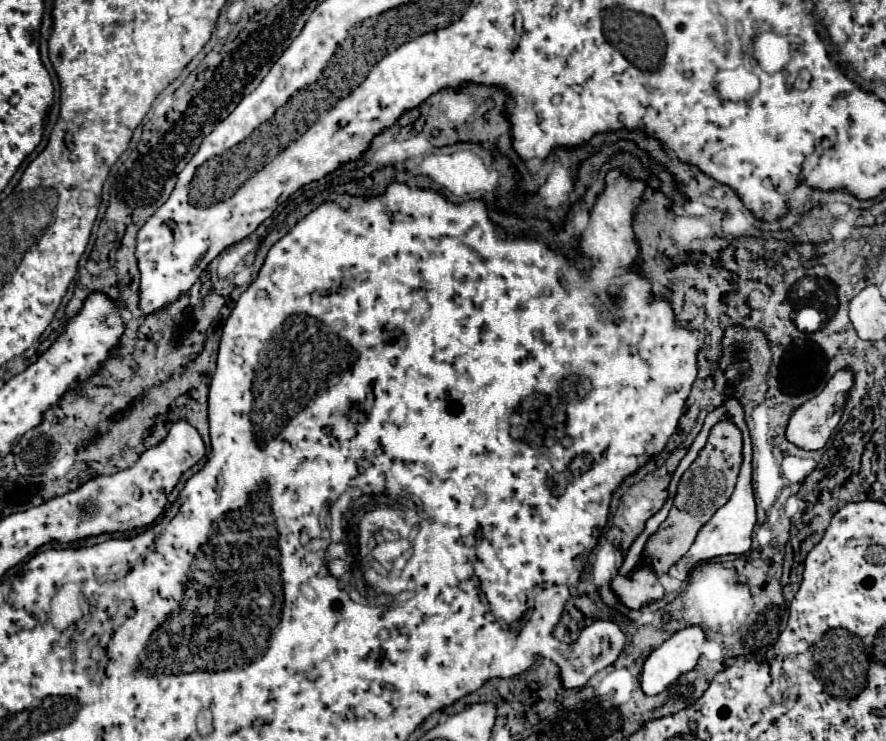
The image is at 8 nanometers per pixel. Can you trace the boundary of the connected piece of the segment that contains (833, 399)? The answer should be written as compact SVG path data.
M848 369L838 371L834 375L834 395L816 395L814 399L806 401L804 405L800 405L794 411L794 415L790 417L788 429L786 429L788 441L798 445L800 449L806 449L806 451L822 449L828 443L828 439L832 437L836 425L840 423L840 417L842 417L842 411L844 411L844 405L846 405L846 395L850 393L852 387L854 387L854 373L848 371Z

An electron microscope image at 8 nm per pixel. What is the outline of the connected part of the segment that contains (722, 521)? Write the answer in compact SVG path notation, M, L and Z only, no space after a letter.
M746 427L744 461L742 461L742 469L740 469L740 475L738 475L738 487L734 489L732 499L728 499L728 503L712 515L712 519L698 533L690 551L668 571L668 575L674 577L674 579L686 581L690 569L696 563L710 561L718 555L742 555L742 553L746 553L750 549L750 537L752 537L754 525L756 525L756 501L754 501L754 489L752 489L752 445L750 445L750 433L748 433L748 427Z

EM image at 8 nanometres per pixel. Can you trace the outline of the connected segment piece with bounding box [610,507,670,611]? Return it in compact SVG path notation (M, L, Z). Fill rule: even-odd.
M666 507L666 511L658 511L658 517L650 519L650 531L640 533L636 537L636 553L626 555L622 567L618 569L616 577L610 583L610 587L618 595L620 603L632 611L638 611L644 605L654 603L664 597L664 587L660 585L658 577L654 577L654 573L650 569L636 569L636 567L640 565L640 553L642 553L646 539L658 529L658 525L664 521L668 511L670 511L670 507Z

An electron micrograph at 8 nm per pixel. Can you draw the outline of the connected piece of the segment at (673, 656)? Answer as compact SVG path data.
M692 625L676 631L658 649L654 649L642 669L642 689L646 695L656 695L674 683L682 673L692 671L700 657L700 647L706 635Z

